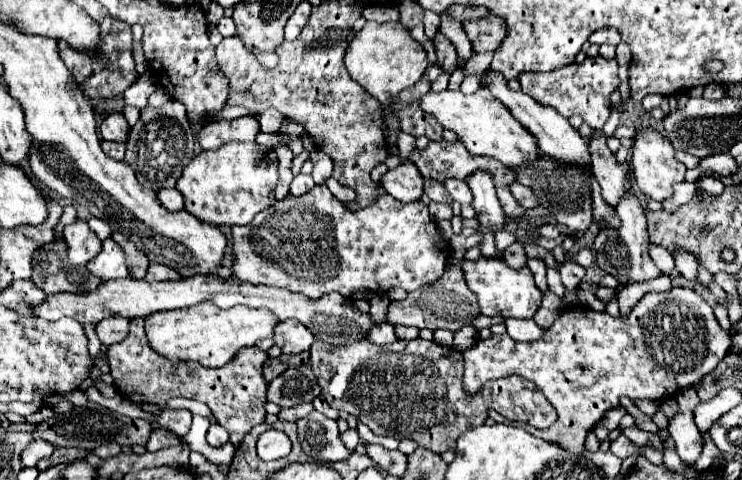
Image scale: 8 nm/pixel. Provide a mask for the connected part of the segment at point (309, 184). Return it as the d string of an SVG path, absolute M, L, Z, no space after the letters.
M298 174L298 176L294 176L294 180L292 180L290 192L292 192L294 196L302 196L302 194L306 194L306 192L312 190L312 188L314 188L312 176L310 176L310 174Z

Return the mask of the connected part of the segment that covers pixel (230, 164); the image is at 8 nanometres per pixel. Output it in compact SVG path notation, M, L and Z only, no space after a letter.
M228 142L218 150L200 152L182 172L176 188L184 196L184 210L208 224L248 224L252 218L276 202L278 156L258 142Z

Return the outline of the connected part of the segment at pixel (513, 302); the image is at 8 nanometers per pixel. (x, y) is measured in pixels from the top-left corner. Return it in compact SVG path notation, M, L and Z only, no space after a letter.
M480 258L476 262L462 262L462 270L466 276L466 284L478 296L478 304L482 314L486 316L504 316L504 318L532 318L540 306L542 292L534 284L532 272L528 268L512 270L504 260L496 258Z

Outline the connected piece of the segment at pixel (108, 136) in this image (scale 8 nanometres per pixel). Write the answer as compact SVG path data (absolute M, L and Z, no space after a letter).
M120 112L108 114L106 120L100 124L100 136L102 136L102 140L126 142L128 132L130 132L130 126L128 126L124 114L120 114Z

